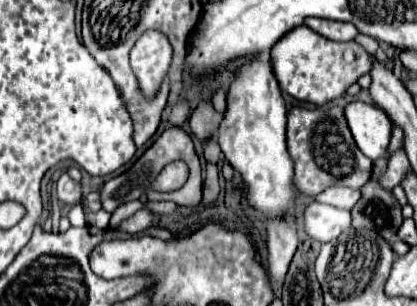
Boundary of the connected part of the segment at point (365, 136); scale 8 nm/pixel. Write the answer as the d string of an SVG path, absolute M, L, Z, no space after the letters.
M359 100L347 104L343 112L359 150L371 160L377 160L379 156L383 156L391 140L393 124L389 116L383 110L379 110L375 104L367 104Z

